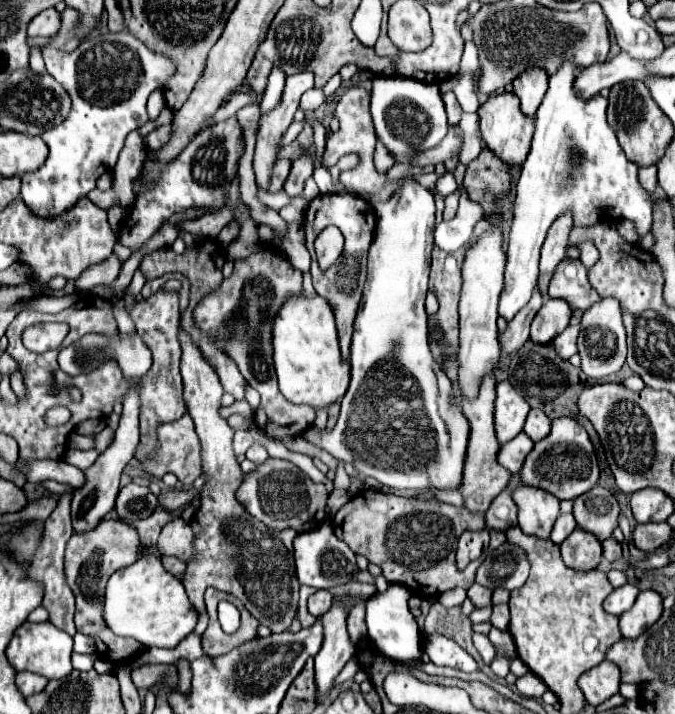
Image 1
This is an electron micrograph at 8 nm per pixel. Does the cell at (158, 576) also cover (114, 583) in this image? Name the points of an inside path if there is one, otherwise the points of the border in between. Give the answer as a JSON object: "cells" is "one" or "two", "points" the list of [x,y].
{"cells":"one","points":[[155,583]]}

